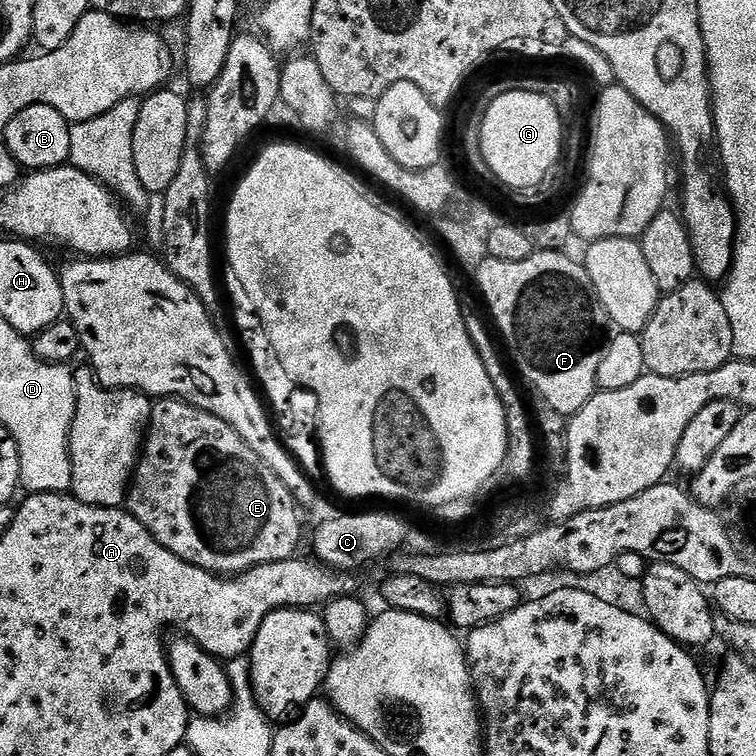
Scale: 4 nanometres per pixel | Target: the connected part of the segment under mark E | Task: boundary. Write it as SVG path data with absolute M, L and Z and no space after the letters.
M160 398L153 403L140 459L128 485L126 508L134 518L138 518L138 522L142 522L142 526L146 526L146 530L150 530L150 534L159 544L166 546L166 550L170 550L170 554L178 554L178 558L207 572L215 572L217 576L233 577L254 566L262 566L279 560L291 560L297 555L296 547L300 544L299 510L301 509L290 494L290 490L282 482L282 478L278 478L278 474L274 474L274 470L270 470L270 466L266 466L266 462L262 462L262 458L258 458L258 454L254 454L250 446L246 446L242 437L225 420L198 406L187 404L184 400Z

